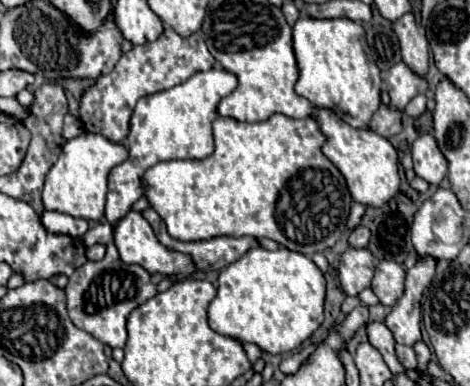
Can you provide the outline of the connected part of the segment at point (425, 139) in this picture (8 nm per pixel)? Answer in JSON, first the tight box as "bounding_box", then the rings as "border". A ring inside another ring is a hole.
{"bounding_box":[411,133,447,185],"border":[[[431,133],[417,137],[411,149],[411,155],[415,163],[415,173],[427,183],[437,185],[447,175],[447,159],[439,151],[437,141],[433,139]]]}

